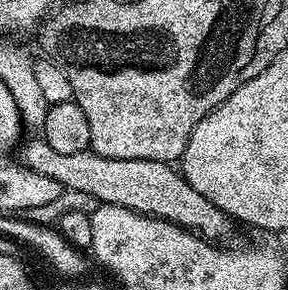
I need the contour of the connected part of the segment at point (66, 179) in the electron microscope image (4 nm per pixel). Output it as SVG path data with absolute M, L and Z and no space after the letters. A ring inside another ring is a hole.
M43 137L28 139L17 148L18 162L32 169L32 173L52 177L52 181L56 181L63 189L80 190L91 200L98 199L94 201L99 204L111 203L124 209L132 209L141 215L167 219L168 222L215 245L225 244L225 239L233 233L234 227L236 228L235 220L216 205L212 205L208 197L196 193L196 189L192 189L192 185L188 185L188 181L182 176L181 170L175 169L169 163L120 161L112 157L100 157L89 149L73 154L61 154L52 149Z

